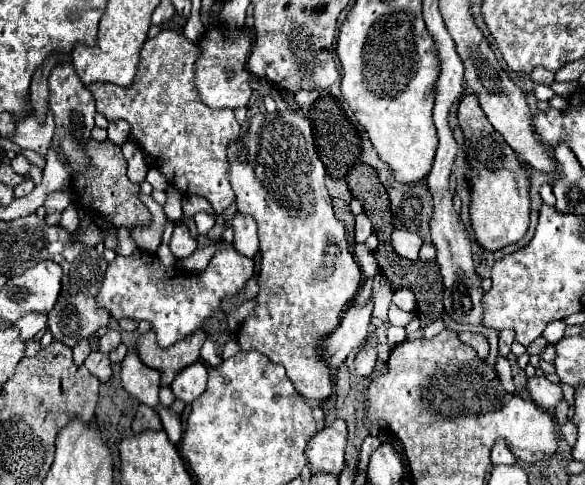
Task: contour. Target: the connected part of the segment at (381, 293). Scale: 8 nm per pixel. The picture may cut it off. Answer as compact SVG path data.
M376 273L376 277L374 277L372 299L374 299L372 315L382 319L382 321L388 321L388 307L392 301L392 289L390 289L390 283L380 273Z

